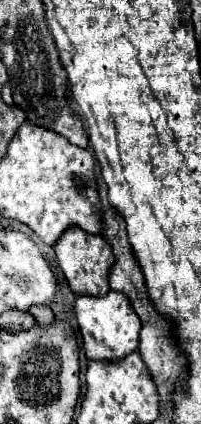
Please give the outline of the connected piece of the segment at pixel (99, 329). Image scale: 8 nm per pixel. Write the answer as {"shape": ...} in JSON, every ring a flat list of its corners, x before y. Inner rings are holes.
{"shape":[[110,291,104,297,80,295,76,297,76,319,80,325,80,335,88,359,122,359,126,353,138,349,138,331,140,319,134,313,128,297,122,291]]}

